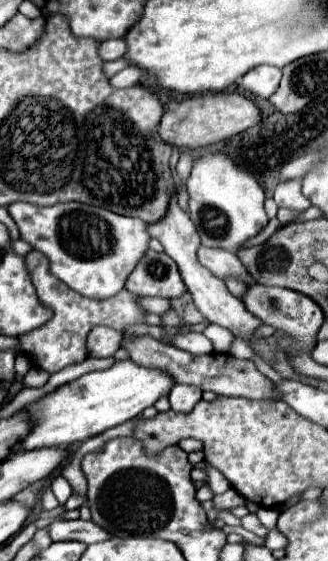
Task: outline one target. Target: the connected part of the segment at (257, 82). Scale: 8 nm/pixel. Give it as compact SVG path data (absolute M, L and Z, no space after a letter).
M259 65L259 69L251 69L249 73L245 73L245 77L241 77L241 87L261 99L269 99L275 93L279 81L281 69L271 65Z

